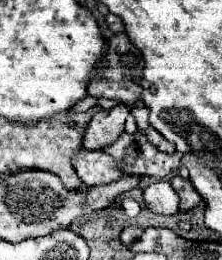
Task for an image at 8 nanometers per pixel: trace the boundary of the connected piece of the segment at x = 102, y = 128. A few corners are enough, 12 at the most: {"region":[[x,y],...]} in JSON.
{"region":[[129,108],[99,110],[85,132],[85,150],[111,146],[125,128]]}

